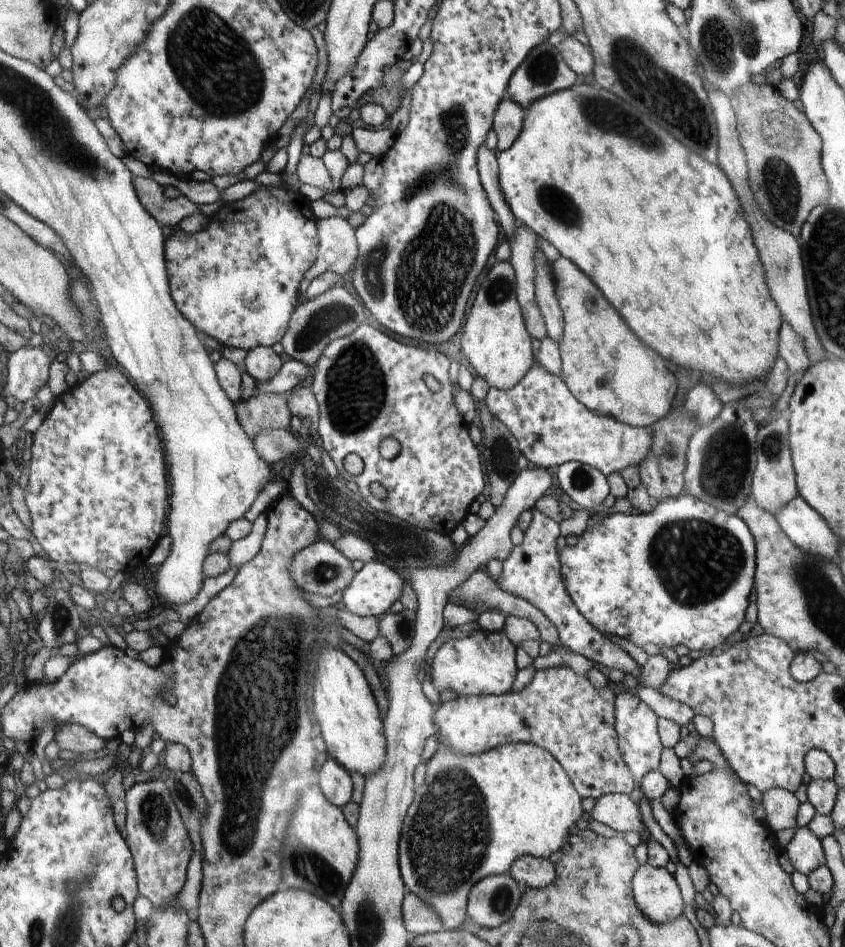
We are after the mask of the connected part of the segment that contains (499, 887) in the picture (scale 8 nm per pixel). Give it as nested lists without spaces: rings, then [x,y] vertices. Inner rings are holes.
[[[510,873],[486,876],[472,886],[468,916],[480,928],[494,928],[511,920],[520,900],[520,886]]]

